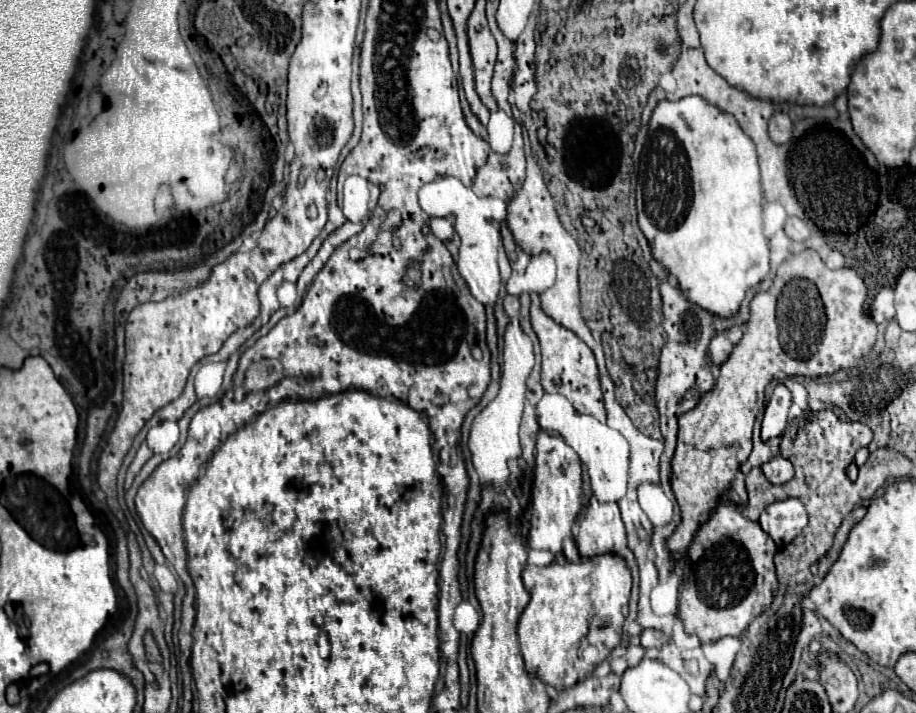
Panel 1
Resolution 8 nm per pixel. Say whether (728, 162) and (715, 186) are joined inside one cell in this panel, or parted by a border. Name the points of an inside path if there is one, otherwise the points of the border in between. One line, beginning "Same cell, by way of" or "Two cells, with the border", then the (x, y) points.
Same cell, by way of (722, 175)

